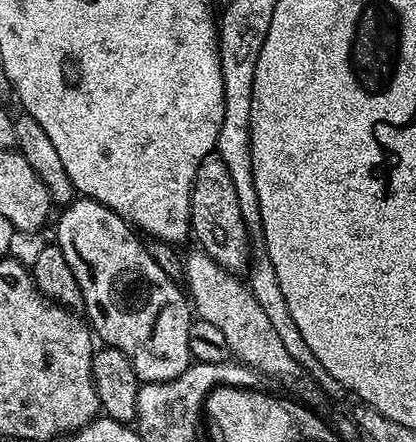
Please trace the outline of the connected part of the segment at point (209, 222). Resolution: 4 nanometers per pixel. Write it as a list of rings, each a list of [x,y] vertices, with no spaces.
[[[216,152],[207,154],[195,171],[193,190],[189,196],[189,224],[192,236],[197,236],[200,252],[206,253],[219,267],[229,273],[244,274],[251,265],[251,234],[239,211],[239,195],[235,195],[235,183],[231,183],[231,171]]]

